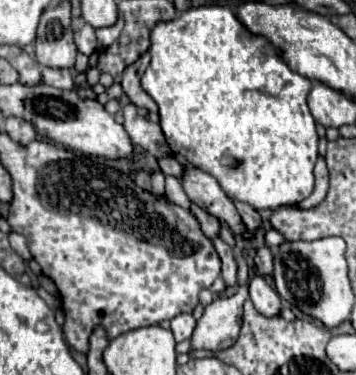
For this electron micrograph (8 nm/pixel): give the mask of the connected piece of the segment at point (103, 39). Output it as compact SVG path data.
M120 17L120 19L116 21L116 25L106 27L106 29L98 29L98 31L96 31L96 37L98 37L98 49L102 51L102 49L110 47L110 45L118 39L122 27L124 27L124 21L122 21L122 17Z

